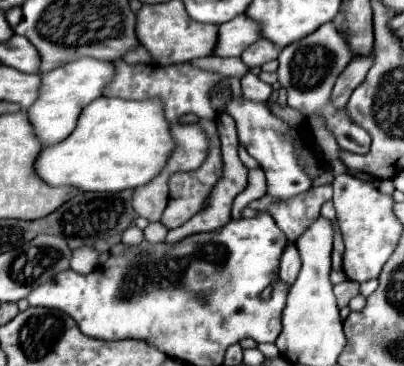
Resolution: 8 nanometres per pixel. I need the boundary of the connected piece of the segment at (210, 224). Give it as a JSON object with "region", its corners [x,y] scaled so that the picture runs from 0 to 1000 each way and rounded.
{"region":[[[545,306],[540,322],[535,322],[535,339],[540,339],[540,361],[545,361],[545,383],[550,383],[550,437],[554,437],[554,481],[545,486],[545,497],[535,503],[535,514],[525,519],[520,530],[520,546],[515,557],[480,590],[470,596],[460,612],[450,612],[446,623],[431,623],[416,634],[411,645],[411,667],[431,667],[460,645],[475,645],[475,639],[490,639],[490,634],[525,634],[525,628],[540,628],[550,612],[564,612],[569,607],[569,568],[574,568],[574,546],[609,514],[614,503],[614,464],[609,454],[594,443],[589,432],[589,377],[584,377],[584,339],[579,328],[559,311],[559,306]]]}

